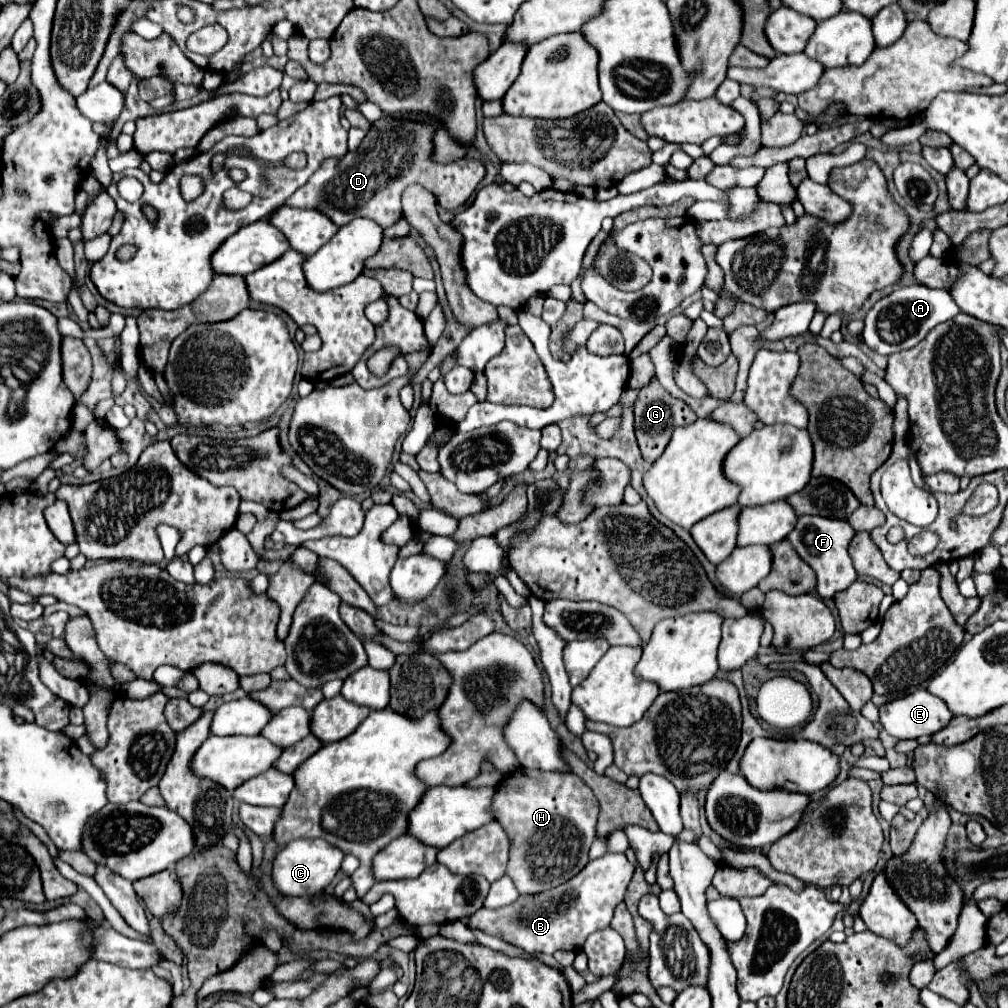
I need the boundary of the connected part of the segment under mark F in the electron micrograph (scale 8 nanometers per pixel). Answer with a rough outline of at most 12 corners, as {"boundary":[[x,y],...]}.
{"boundary":[[799,517],[787,535],[825,599],[857,579],[845,519]]}

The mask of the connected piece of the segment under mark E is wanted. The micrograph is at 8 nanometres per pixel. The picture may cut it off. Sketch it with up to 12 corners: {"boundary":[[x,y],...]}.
{"boundary":[[927,689],[879,707],[897,739],[933,735],[953,715]]}

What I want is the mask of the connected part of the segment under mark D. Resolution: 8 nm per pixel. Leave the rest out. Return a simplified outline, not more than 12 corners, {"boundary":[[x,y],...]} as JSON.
{"boundary":[[375,121],[285,201],[389,227],[421,183],[455,211],[485,175],[429,161],[437,123]]}

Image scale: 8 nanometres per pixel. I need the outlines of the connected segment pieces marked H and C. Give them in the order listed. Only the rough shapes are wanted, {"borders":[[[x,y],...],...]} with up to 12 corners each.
{"borders":[[[517,767],[489,807],[521,895],[589,861],[599,803],[573,773]],[[297,839],[273,861],[281,895],[321,893],[345,853]]]}

